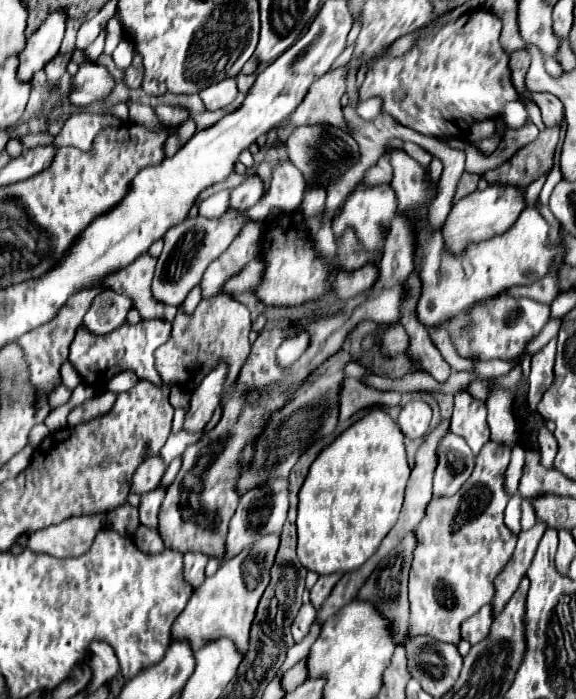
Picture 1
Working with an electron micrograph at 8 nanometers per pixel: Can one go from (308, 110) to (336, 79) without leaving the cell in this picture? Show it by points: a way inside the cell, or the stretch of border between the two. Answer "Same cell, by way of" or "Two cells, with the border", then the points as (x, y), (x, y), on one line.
Same cell, by way of (320, 89)

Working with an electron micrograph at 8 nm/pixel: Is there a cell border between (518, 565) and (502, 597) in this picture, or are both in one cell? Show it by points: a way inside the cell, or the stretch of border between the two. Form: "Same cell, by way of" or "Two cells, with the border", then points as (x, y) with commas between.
Same cell, by way of (510, 581)

